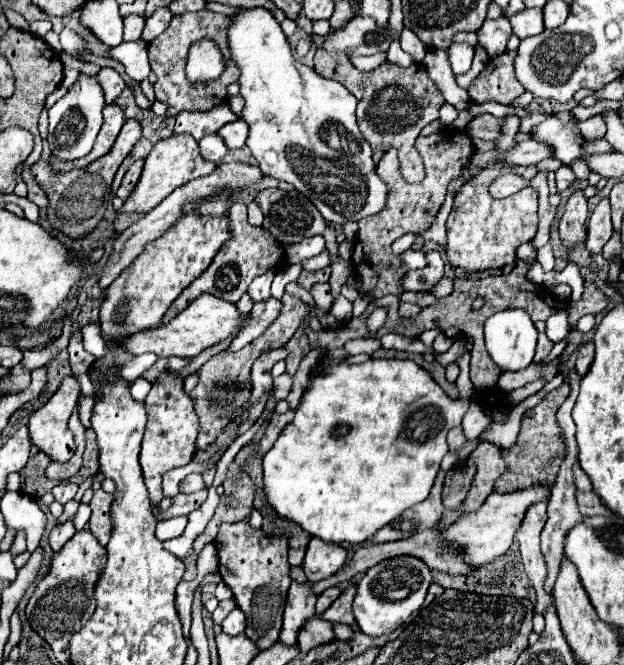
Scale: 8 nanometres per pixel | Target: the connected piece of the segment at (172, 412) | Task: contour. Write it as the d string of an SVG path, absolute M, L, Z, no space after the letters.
M172 372L160 376L160 382L156 382L156 386L152 386L152 390L148 392L144 406L148 414L148 424L140 450L140 466L150 500L156 504L162 500L162 476L168 470L186 466L192 460L192 446L198 436L198 418L192 410L192 400L182 390L182 380L178 380Z

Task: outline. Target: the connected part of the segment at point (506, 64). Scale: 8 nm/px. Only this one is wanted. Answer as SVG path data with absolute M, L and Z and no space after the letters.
M504 52L496 58L492 58L486 68L476 76L476 80L468 86L468 94L472 102L486 102L496 100L500 104L512 104L520 94L524 94L524 88L516 80L514 74L514 52Z

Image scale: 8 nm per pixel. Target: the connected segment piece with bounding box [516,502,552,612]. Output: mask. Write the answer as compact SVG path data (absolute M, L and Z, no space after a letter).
M548 502L532 504L526 510L524 520L516 532L516 540L520 544L524 568L526 568L528 578L538 594L536 612L544 612L544 606L548 606L548 602L552 602L552 596L544 594L544 588L542 588L544 578L546 578L546 566L544 566L544 556L540 552L540 532L546 524L546 504Z

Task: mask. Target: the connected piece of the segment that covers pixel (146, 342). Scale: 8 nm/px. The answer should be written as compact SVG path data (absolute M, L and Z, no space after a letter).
M200 294L200 298L196 298L184 312L174 316L170 322L160 324L154 330L140 330L132 336L126 336L120 340L120 346L126 352L130 352L132 356L152 352L152 354L164 356L164 358L168 358L168 356L194 358L204 348L228 338L232 332L238 332L244 326L244 318L248 318L248 314L240 316L234 304L224 302L212 294Z

